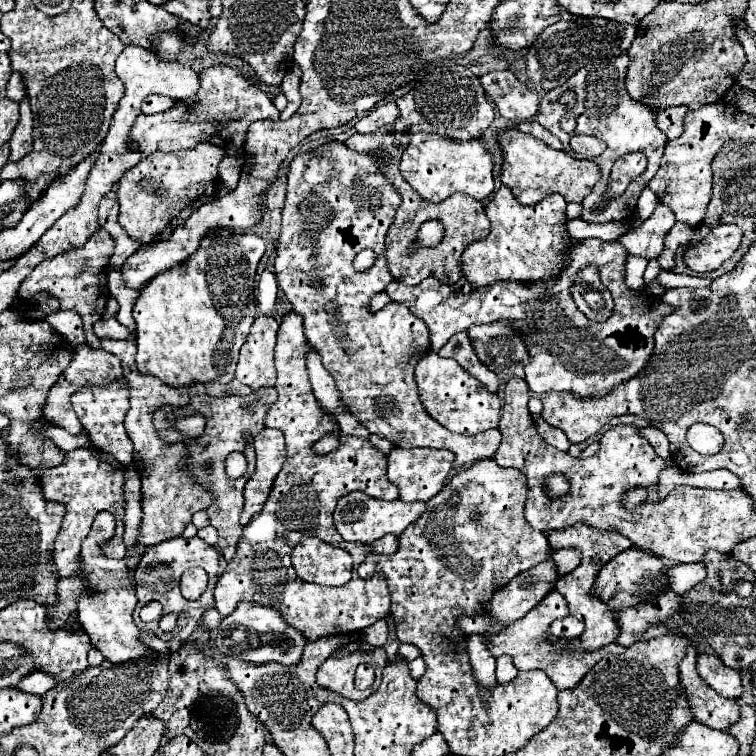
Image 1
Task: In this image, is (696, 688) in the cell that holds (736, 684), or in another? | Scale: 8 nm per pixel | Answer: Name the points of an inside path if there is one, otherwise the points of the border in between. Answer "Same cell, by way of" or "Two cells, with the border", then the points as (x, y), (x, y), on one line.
Two cells, with the border (699, 655), (696, 663), (698, 675), (716, 693), (730, 699), (738, 698)

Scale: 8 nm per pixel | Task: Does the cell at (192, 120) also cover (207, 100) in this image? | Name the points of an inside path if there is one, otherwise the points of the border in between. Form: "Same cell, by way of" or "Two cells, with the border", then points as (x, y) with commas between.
Same cell, by way of (199, 109)

